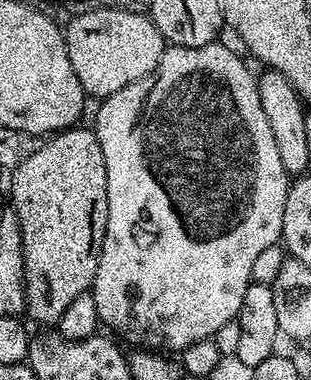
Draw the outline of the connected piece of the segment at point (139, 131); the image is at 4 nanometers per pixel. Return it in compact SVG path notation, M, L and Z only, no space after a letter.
M211 43L204 47L170 45L163 48L158 66L147 77L140 78L136 83L128 83L128 87L105 98L99 104L102 106L92 122L100 151L104 151L108 187L108 223L100 251L100 263L96 267L92 296L99 322L105 328L107 325L111 334L119 333L114 335L121 338L127 346L134 345L130 347L141 347L146 351L181 351L194 343L211 340L214 333L224 327L224 323L235 320L242 310L244 295L252 284L250 276L256 258L266 248L277 245L282 240L284 199L288 195L291 178L284 171L284 163L280 163L272 127L268 127L264 107L260 107L258 77L250 74L249 67L228 46L222 44Z

